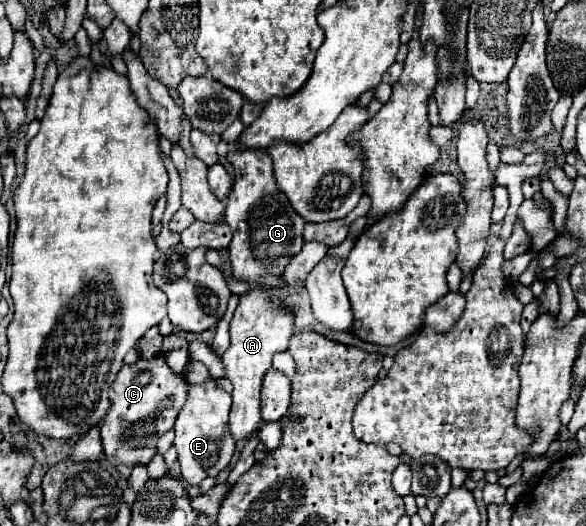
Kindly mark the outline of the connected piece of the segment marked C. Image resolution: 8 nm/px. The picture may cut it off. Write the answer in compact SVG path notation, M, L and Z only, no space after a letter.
M164 357L138 359L134 365L124 365L110 387L110 411L102 419L102 447L106 459L128 477L134 465L148 465L156 455L156 441L162 433L174 427L178 411L188 393L188 383L178 377Z

